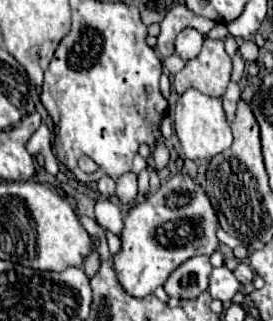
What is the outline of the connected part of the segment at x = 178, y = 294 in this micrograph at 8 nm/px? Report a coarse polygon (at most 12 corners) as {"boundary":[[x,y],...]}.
{"boundary":[[192,256],[164,282],[168,296],[194,300],[208,288],[208,256]]}

